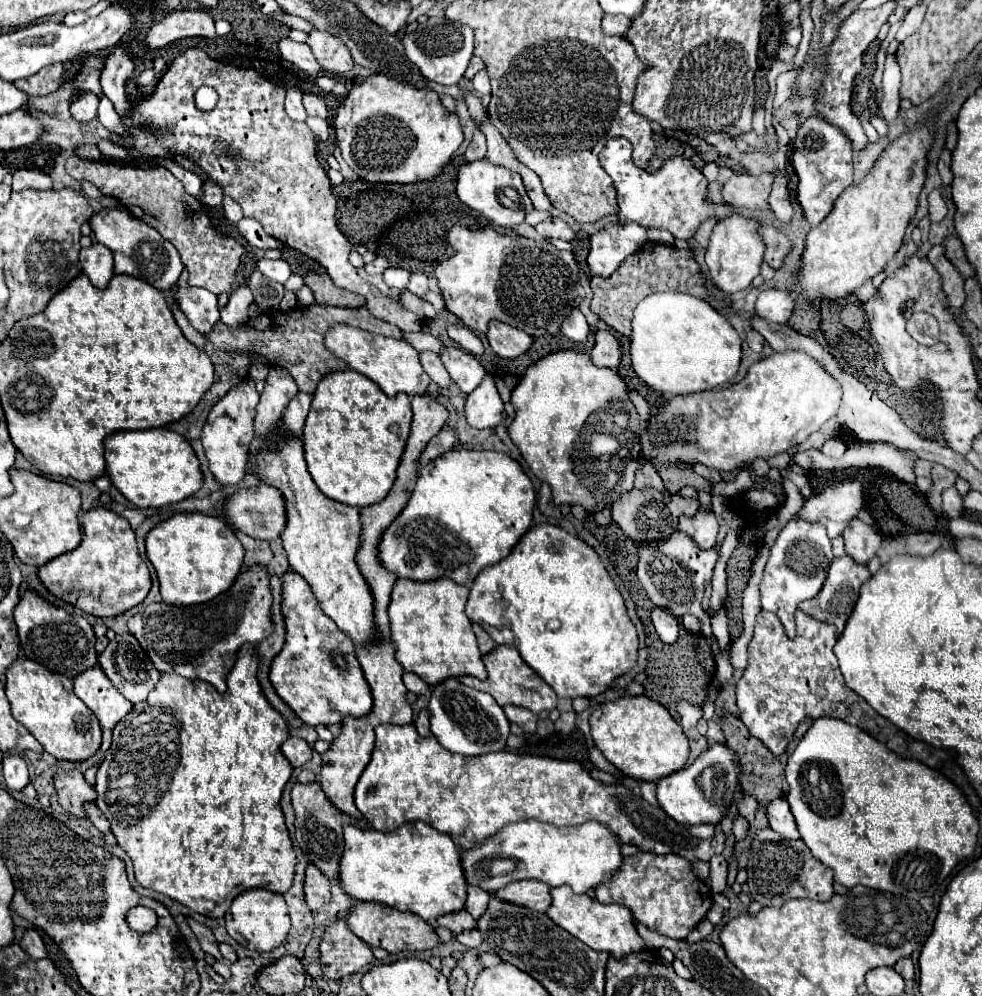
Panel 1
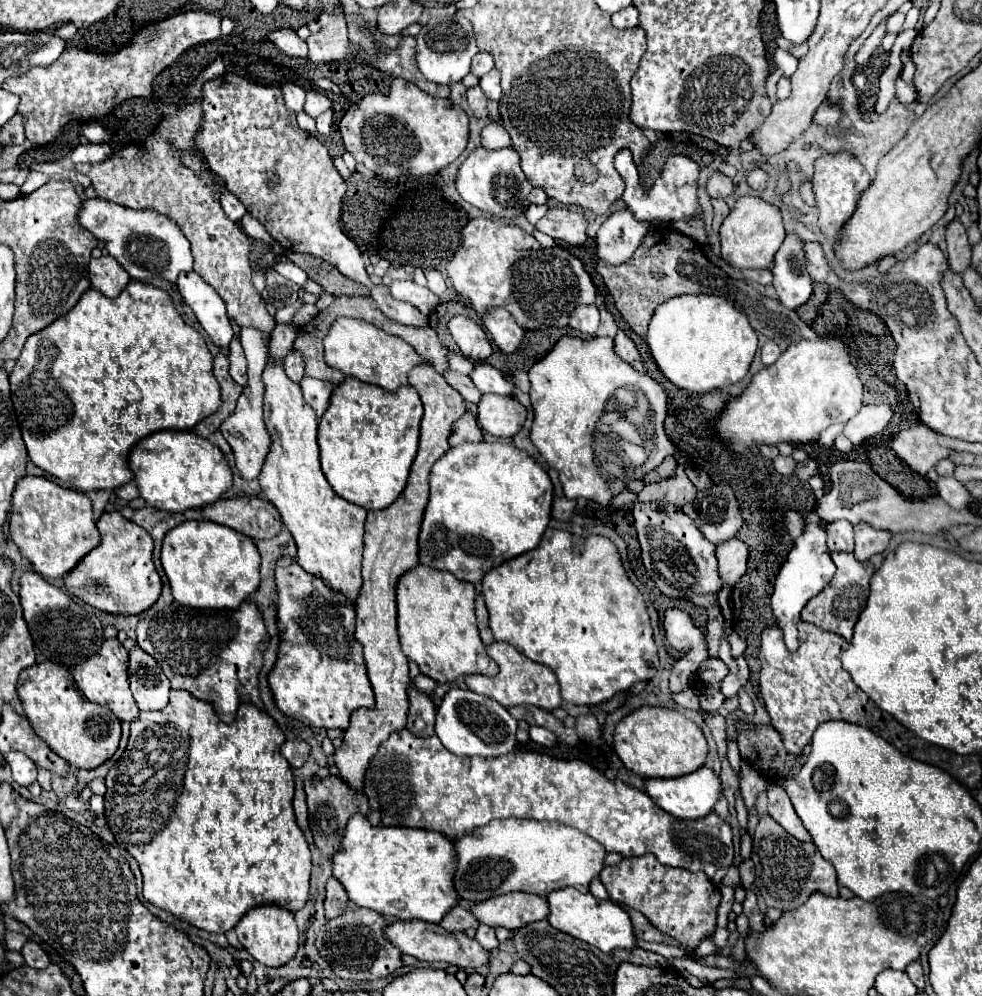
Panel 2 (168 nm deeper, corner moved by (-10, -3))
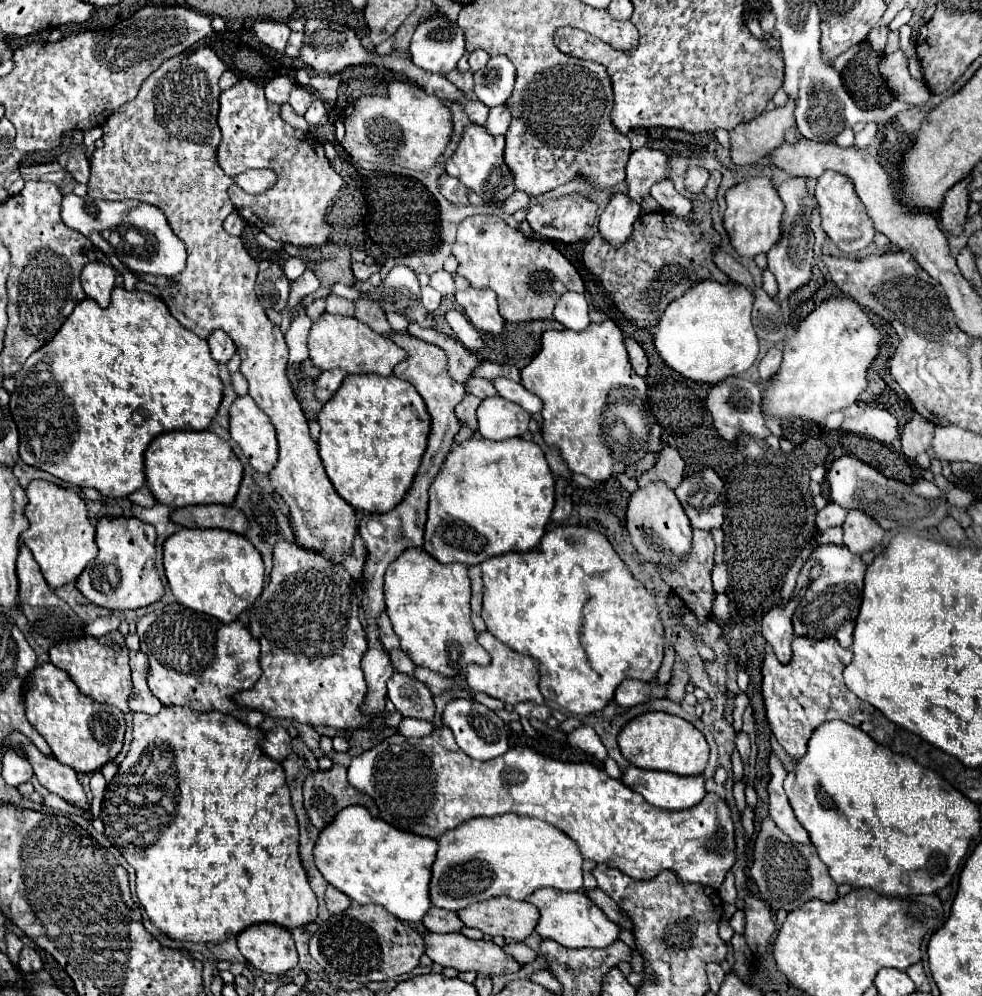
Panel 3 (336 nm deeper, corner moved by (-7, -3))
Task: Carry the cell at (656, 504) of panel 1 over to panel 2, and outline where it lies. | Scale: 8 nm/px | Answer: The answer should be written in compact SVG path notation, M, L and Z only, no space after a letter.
M678 466L676 476L662 480L662 482L654 482L654 484L646 484L644 490L638 494L638 502L650 502L650 500L660 500L666 504L676 506L678 510L682 510L682 506L690 504L696 498L696 486L688 480L686 472L682 466Z

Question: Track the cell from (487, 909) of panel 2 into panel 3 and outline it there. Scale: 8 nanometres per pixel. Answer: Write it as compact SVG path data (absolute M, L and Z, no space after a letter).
M499 896L479 904L471 904L457 912L467 928L477 928L487 936L503 936L525 940L537 926L539 910L529 902Z

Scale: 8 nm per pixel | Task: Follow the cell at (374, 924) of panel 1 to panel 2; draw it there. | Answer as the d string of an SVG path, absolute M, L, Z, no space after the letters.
M396 920L384 930L386 940L396 946L402 954L414 956L424 962L448 962L460 968L478 968L488 962L488 952L472 938L466 938L462 932L446 932L440 924L422 922L422 920Z

